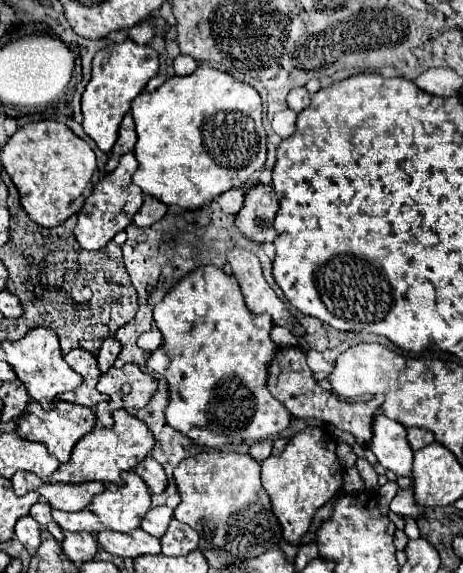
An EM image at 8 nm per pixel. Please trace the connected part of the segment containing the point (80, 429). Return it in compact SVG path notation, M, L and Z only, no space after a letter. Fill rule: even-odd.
M31 400L23 414L17 418L17 434L25 440L35 440L47 446L49 454L53 454L59 462L67 462L73 446L77 444L79 436L83 436L87 430L91 432L95 426L95 414L91 408L79 406L79 404L69 404L69 402L59 402L59 408L55 410L43 410L39 402Z

